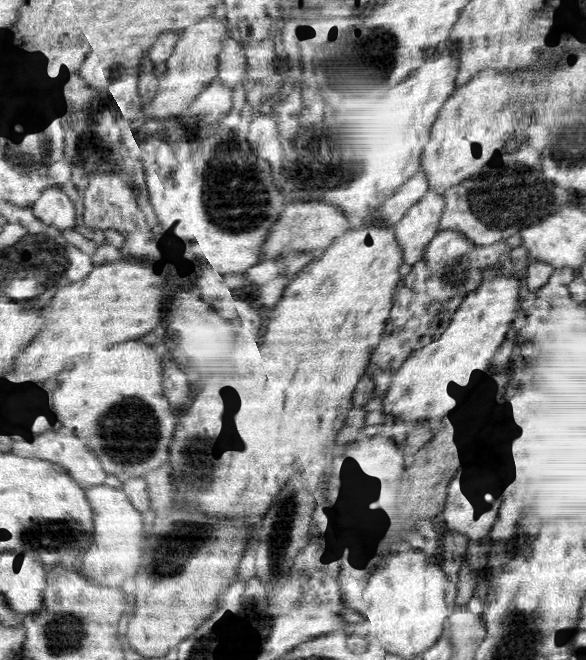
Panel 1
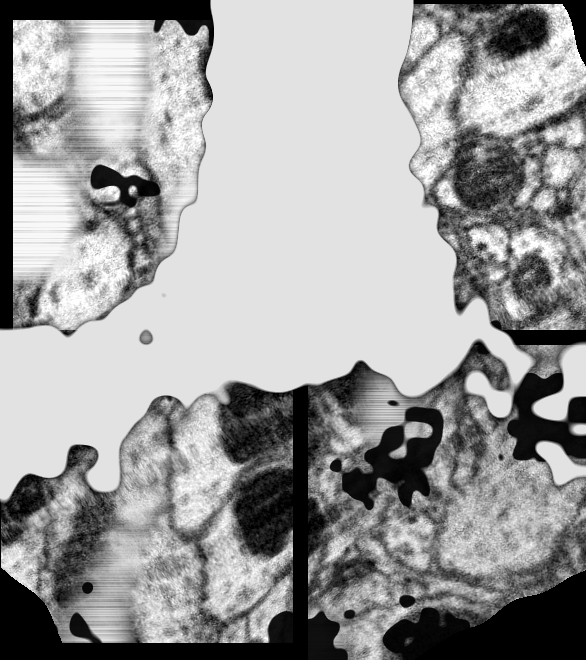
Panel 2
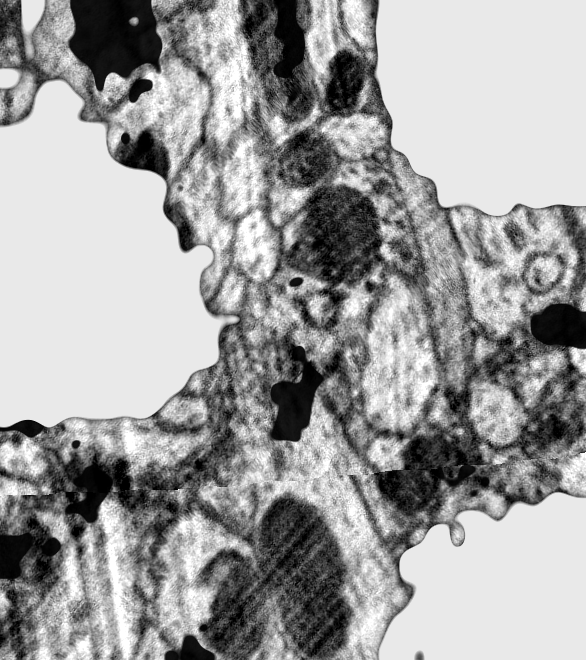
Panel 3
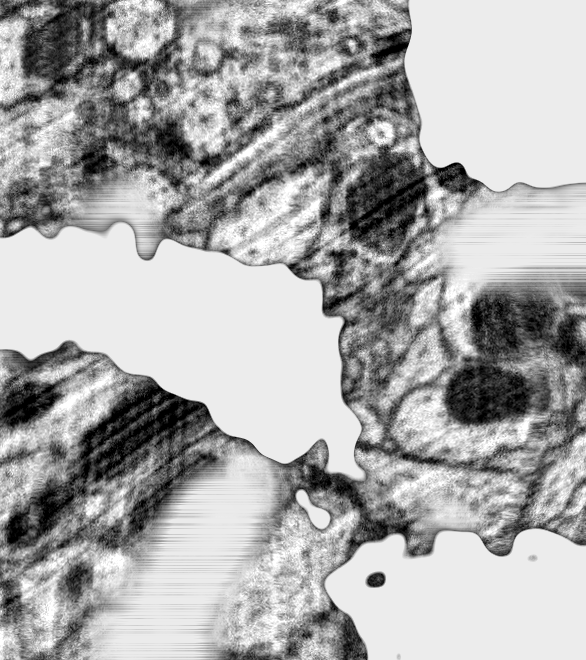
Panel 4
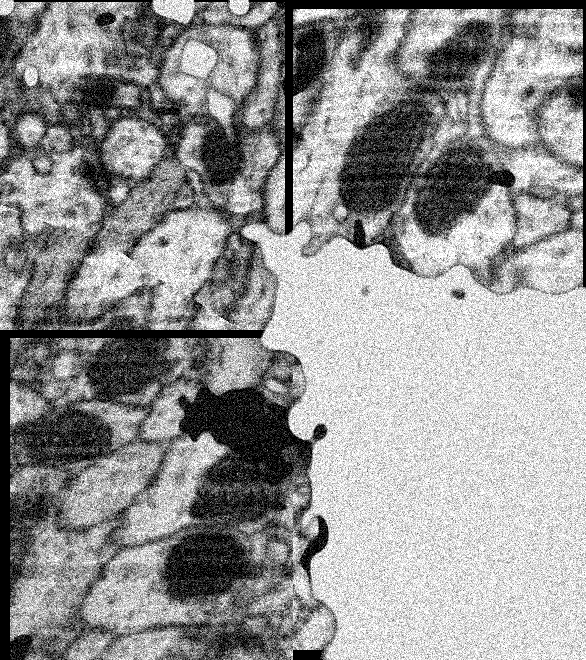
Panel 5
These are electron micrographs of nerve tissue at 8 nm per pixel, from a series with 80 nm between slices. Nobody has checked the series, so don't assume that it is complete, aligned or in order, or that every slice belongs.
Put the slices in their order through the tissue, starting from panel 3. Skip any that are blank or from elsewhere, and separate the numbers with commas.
3, 4, 5, 2, 1

